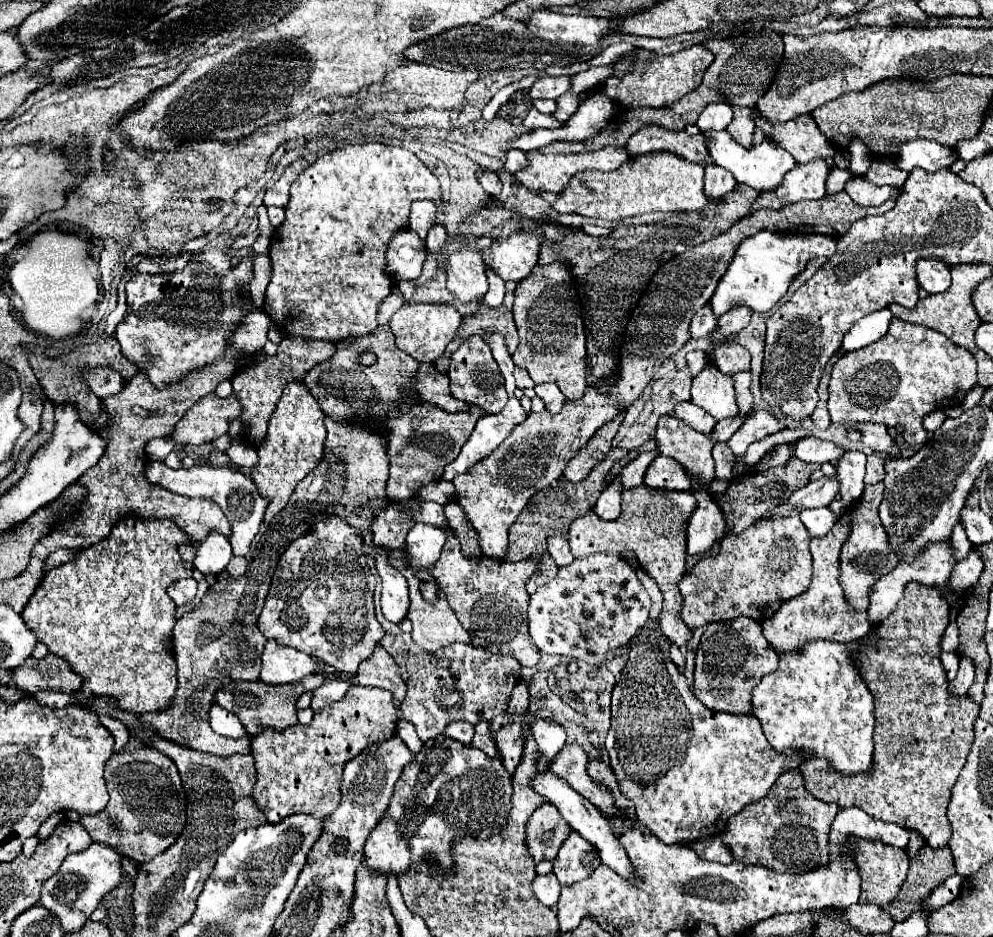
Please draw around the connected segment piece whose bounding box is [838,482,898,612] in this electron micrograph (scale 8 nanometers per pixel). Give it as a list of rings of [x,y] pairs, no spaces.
[[[868,484],[864,488],[864,496],[862,500],[850,508],[848,516],[850,516],[850,532],[848,532],[848,540],[842,544],[842,552],[840,552],[840,574],[838,574],[838,582],[840,588],[844,590],[844,598],[846,602],[856,610],[856,612],[864,612],[868,608],[868,592],[870,586],[884,576],[886,572],[894,570],[898,566],[898,556],[894,552],[890,552],[888,548],[888,536],[882,528],[882,522],[878,518],[878,506],[882,500],[882,492],[884,492],[884,484]]]

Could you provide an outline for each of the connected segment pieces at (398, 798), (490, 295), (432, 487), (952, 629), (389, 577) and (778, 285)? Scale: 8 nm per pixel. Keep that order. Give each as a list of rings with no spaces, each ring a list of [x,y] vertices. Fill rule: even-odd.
[[[438,736],[438,740],[428,740],[422,746],[422,752],[414,756],[414,760],[404,768],[400,780],[396,782],[394,796],[378,828],[368,836],[364,848],[366,868],[372,872],[380,872],[384,876],[402,876],[416,862],[430,862],[438,874],[452,866],[452,842],[464,836],[472,838],[490,838],[498,834],[502,826],[508,822],[508,810],[512,808],[512,778],[502,766],[498,758],[486,756],[482,750],[474,746],[458,744],[448,736]]]
[[[486,270],[486,274],[488,274],[490,288],[488,288],[488,292],[486,292],[482,302],[486,306],[490,306],[490,308],[498,308],[502,304],[502,300],[504,300],[504,280],[498,274],[490,272],[490,270]]]
[[[434,480],[426,486],[422,486],[418,496],[422,500],[430,500],[430,502],[438,502],[440,506],[446,506],[448,502],[454,500],[454,486],[452,486],[452,482],[446,482],[446,480]]]
[[[950,622],[950,626],[946,628],[946,632],[942,636],[942,650],[954,652],[956,648],[958,648],[958,626],[956,626],[956,622]]]
[[[370,546],[376,570],[382,578],[382,612],[390,622],[400,622],[408,612],[408,580],[390,564],[386,548]]]
[[[762,230],[738,246],[726,274],[718,282],[714,296],[710,298],[710,306],[716,318],[726,314],[732,306],[744,304],[754,312],[768,312],[776,302],[786,294],[792,278],[804,270],[812,256],[830,258],[836,252],[836,240],[832,236],[822,234],[793,234],[784,232],[768,232]]]

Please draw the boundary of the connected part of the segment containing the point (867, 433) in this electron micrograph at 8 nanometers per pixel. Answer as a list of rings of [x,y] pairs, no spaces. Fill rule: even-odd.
[[[868,424],[868,426],[862,426],[860,432],[862,432],[864,444],[866,444],[870,450],[882,452],[882,454],[888,454],[888,456],[894,456],[894,458],[900,456],[900,446],[898,446],[896,440],[888,434],[888,426],[886,426],[886,424],[880,424],[880,426]]]

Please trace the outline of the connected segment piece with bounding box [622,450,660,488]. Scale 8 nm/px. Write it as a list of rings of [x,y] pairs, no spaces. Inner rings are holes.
[[[658,450],[642,452],[642,454],[636,456],[630,464],[626,464],[624,470],[622,470],[622,484],[624,484],[624,488],[634,488],[634,486],[642,484],[648,466],[652,464],[652,460],[654,460],[658,454],[660,454]]]

